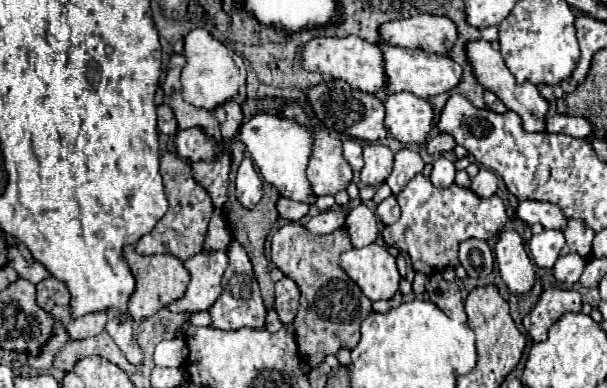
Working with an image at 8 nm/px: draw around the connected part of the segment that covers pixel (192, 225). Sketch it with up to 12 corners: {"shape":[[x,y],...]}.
{"shape":[[176,153],[160,159],[168,211],[140,255],[202,251],[214,205]]}

